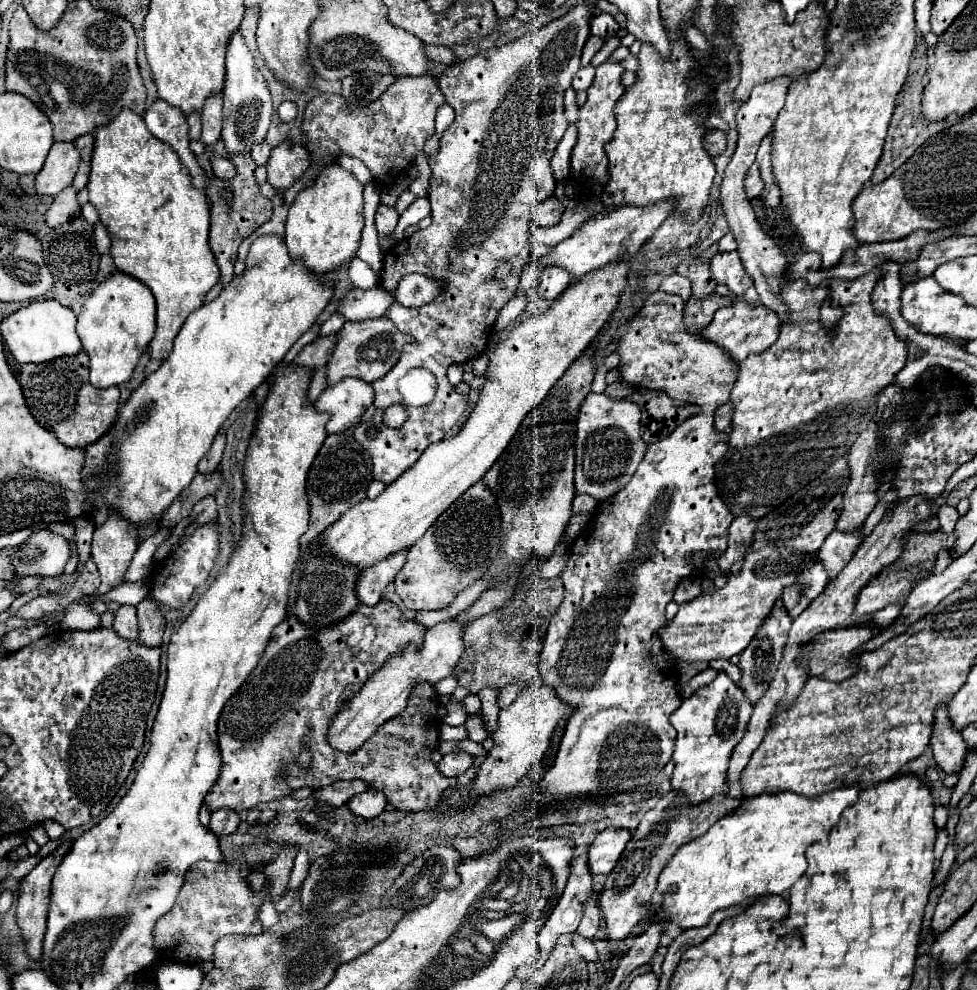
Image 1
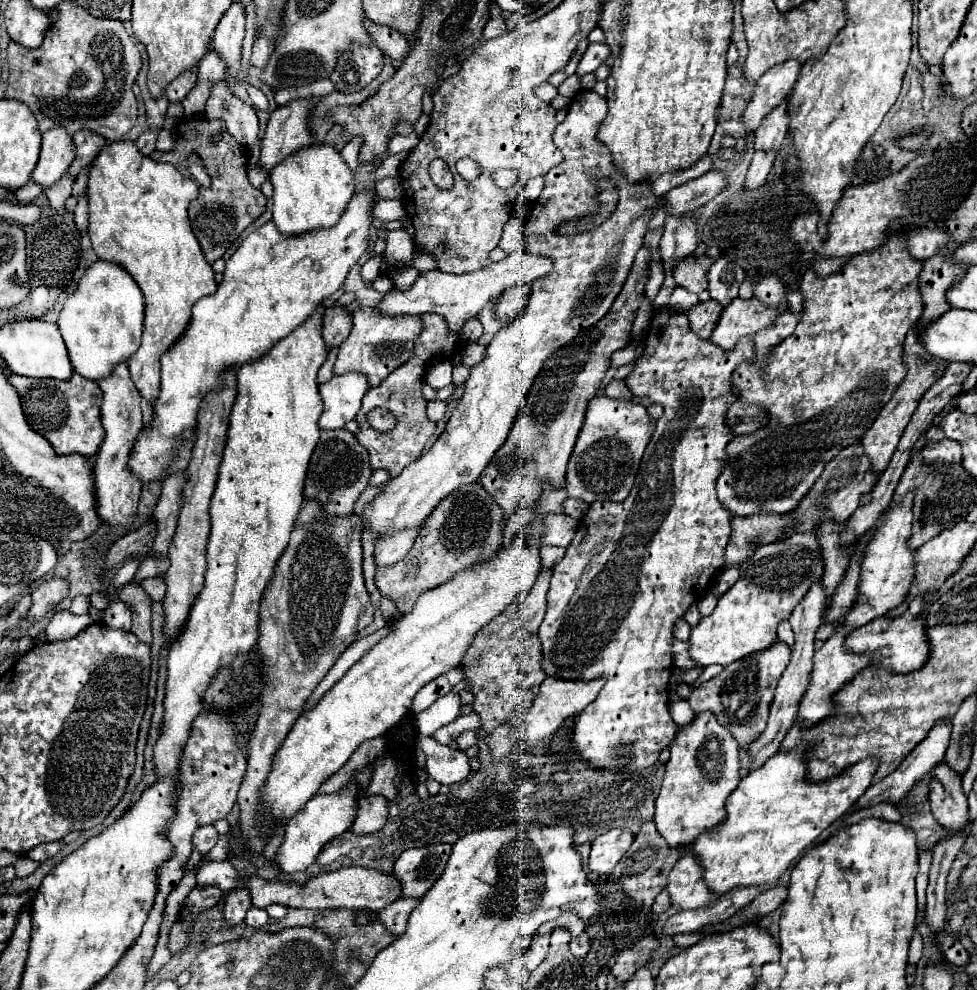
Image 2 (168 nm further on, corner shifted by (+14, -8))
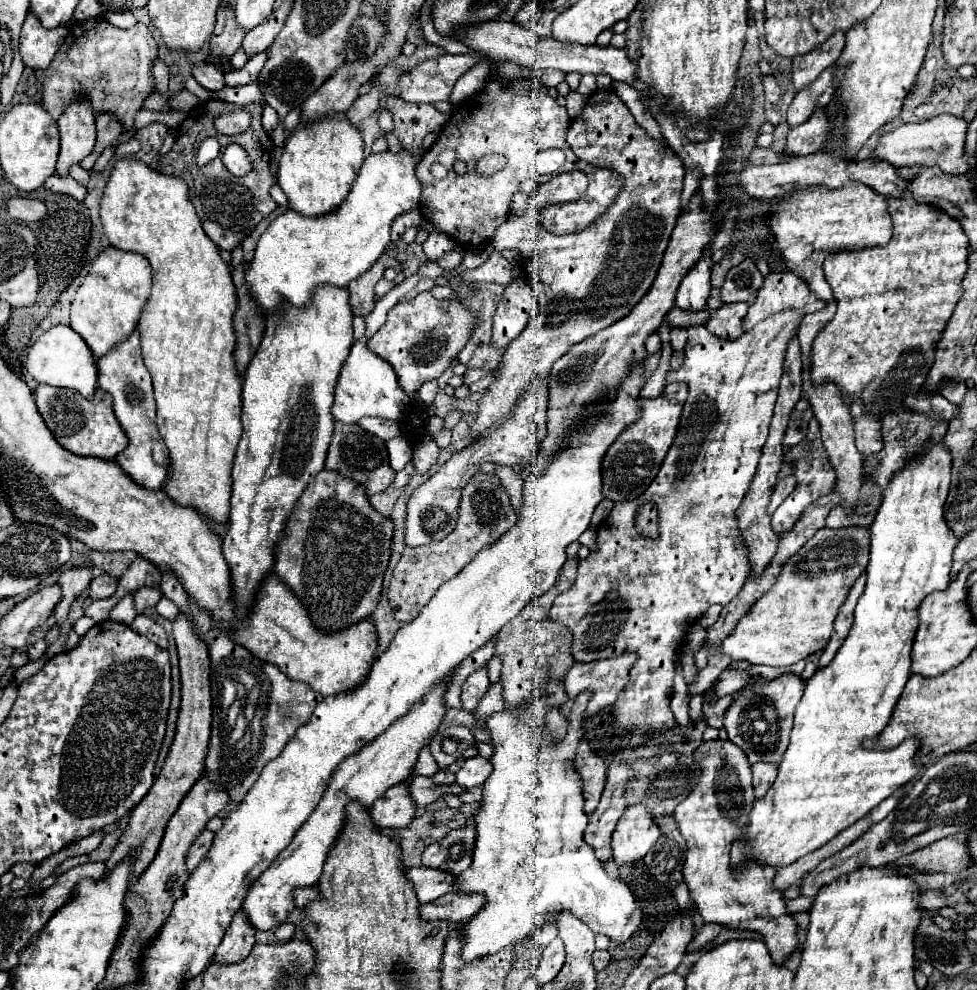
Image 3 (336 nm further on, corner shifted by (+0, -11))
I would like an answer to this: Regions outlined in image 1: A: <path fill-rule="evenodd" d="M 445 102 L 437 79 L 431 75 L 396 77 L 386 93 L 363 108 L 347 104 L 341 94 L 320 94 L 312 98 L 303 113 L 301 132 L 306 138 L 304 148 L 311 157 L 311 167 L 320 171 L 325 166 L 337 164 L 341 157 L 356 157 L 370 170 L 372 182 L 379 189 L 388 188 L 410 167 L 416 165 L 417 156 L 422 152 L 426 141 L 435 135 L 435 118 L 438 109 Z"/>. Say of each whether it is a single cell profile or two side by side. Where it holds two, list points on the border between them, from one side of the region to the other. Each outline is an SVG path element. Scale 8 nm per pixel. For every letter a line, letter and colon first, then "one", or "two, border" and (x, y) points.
A: one

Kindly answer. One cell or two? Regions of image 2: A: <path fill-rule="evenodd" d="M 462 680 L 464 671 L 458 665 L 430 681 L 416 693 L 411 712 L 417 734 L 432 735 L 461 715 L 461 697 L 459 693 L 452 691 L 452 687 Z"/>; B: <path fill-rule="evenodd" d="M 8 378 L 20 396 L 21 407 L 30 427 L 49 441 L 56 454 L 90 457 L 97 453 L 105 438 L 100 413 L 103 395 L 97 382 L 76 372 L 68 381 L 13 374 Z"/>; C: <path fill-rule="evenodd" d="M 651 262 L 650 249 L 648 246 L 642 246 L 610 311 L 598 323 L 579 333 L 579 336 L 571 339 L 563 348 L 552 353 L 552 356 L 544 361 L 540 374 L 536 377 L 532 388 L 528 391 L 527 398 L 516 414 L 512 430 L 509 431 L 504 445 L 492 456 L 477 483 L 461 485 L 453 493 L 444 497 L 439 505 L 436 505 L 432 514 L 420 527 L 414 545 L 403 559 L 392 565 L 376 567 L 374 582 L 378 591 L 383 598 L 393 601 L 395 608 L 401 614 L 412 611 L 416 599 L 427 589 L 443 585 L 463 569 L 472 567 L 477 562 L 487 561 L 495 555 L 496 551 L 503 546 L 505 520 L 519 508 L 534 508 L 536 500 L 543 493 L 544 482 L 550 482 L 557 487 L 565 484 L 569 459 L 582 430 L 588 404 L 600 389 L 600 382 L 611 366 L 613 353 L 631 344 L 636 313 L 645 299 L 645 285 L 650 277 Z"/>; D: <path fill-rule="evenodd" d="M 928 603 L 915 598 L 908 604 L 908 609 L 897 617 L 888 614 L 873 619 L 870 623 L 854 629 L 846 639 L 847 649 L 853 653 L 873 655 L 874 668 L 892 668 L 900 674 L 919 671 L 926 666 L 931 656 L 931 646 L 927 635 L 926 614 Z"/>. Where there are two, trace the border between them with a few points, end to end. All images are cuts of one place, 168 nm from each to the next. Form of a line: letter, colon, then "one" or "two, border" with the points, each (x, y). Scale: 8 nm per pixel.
A: two, border (451, 690), (434, 700), (424, 710), (413, 714)
B: one
C: two, border (477, 483), (479, 482), (491, 494), (491, 497), (503, 511), (505, 519)
D: one

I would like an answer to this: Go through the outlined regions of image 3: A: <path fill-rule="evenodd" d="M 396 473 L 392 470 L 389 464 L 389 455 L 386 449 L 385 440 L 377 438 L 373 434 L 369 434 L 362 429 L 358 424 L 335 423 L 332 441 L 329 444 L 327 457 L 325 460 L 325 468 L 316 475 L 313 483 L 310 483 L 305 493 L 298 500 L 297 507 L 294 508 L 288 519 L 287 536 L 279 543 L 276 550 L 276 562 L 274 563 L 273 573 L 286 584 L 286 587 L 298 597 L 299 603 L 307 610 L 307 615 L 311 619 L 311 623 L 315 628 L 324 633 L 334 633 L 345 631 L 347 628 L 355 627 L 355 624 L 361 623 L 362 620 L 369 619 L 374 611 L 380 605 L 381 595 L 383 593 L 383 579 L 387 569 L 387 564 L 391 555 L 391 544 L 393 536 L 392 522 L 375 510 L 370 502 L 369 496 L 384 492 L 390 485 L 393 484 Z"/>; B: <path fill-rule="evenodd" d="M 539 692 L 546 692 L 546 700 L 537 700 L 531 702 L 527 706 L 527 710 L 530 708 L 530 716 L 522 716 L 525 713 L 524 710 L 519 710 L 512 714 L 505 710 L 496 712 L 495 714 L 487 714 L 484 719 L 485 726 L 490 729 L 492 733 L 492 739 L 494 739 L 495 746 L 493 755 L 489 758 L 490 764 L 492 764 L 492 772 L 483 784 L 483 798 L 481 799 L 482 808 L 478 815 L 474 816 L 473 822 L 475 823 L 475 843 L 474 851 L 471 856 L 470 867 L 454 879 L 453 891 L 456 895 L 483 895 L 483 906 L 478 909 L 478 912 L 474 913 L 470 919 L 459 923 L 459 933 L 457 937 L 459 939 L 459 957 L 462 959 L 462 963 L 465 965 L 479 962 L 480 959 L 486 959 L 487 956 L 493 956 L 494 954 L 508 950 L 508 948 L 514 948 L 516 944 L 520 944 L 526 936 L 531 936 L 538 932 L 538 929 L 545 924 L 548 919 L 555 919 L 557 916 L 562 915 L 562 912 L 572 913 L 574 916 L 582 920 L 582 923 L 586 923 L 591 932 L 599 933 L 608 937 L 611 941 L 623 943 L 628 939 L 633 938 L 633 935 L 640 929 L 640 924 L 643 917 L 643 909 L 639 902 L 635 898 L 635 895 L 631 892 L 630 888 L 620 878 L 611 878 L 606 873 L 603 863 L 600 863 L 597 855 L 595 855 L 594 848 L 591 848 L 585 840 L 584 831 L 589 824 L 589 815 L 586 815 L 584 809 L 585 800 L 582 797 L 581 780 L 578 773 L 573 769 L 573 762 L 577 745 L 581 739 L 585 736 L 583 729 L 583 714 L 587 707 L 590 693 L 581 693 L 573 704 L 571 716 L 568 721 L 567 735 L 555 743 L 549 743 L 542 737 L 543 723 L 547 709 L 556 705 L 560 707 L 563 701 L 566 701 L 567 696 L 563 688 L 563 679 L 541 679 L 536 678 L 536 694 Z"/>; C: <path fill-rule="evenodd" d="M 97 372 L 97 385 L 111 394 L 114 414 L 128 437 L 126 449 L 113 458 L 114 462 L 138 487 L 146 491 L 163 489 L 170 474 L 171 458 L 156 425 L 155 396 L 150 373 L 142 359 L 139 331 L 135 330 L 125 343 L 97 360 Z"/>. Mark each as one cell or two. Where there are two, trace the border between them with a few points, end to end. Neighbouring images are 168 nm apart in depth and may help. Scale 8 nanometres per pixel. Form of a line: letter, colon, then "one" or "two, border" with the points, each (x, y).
A: two, border (325, 466), (327, 470), (355, 482), (366, 492), (367, 497)
B: one
C: one

